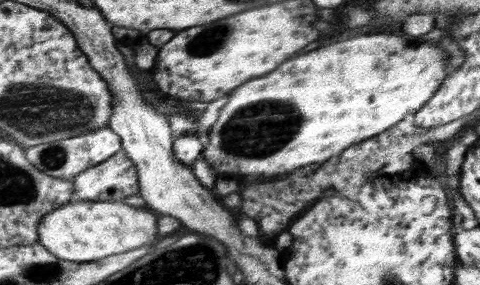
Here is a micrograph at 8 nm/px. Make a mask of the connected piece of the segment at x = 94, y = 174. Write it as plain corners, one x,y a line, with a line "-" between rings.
122,149
104,163
90,167
73,179
73,196
78,200
120,200
140,192
137,165

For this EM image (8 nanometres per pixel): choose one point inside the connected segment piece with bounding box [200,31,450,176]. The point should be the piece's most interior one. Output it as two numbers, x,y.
322,102

